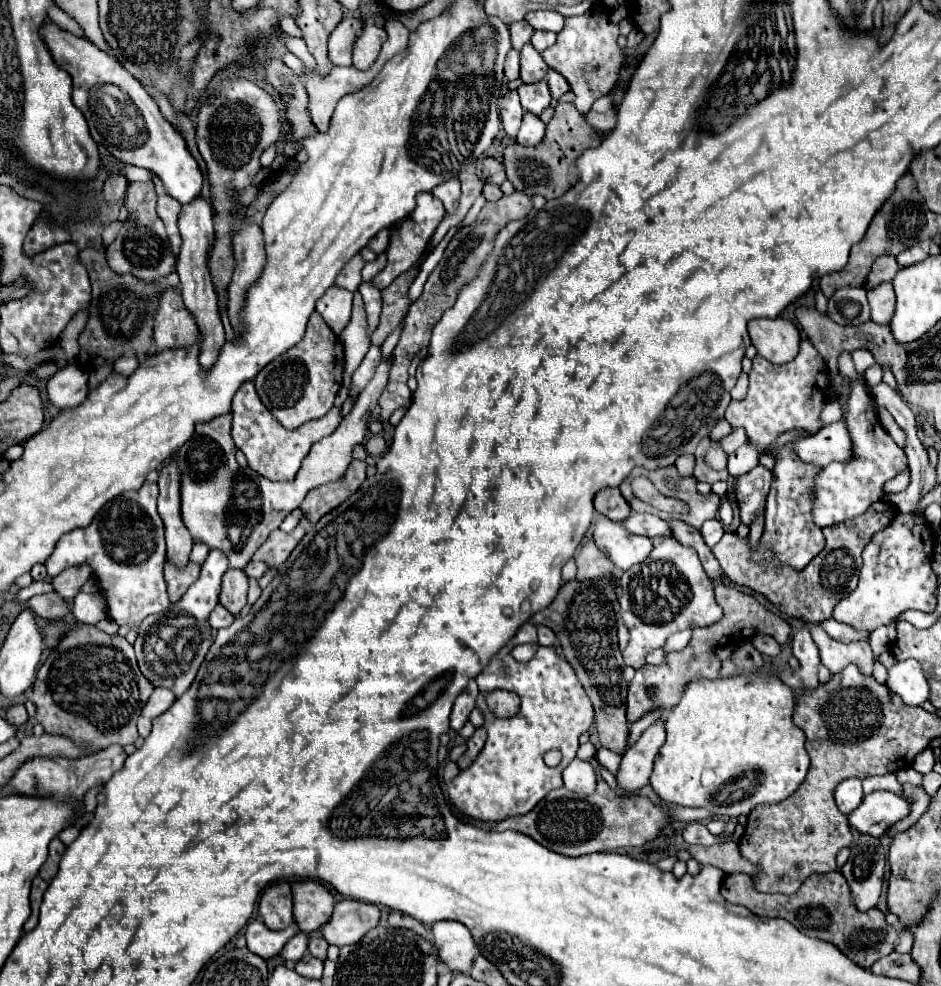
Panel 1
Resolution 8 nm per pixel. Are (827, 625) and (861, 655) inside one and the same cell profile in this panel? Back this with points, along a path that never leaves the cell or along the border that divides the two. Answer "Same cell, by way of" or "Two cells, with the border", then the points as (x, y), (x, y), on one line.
Two cells, with the border (818, 624), (831, 639), (843, 642), (844, 644), (862, 640), (868, 641)

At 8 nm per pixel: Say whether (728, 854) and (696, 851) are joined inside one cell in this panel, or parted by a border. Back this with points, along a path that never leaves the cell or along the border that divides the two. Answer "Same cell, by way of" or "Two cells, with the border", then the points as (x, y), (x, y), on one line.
Same cell, by way of (712, 858)

